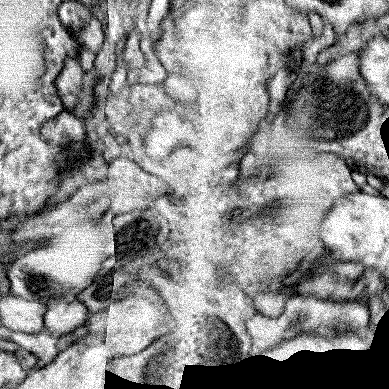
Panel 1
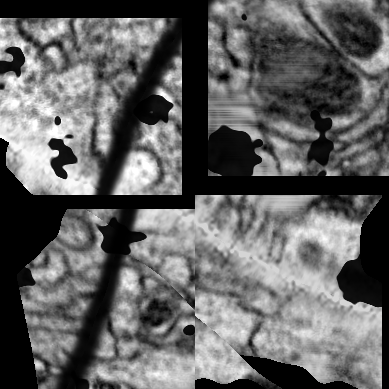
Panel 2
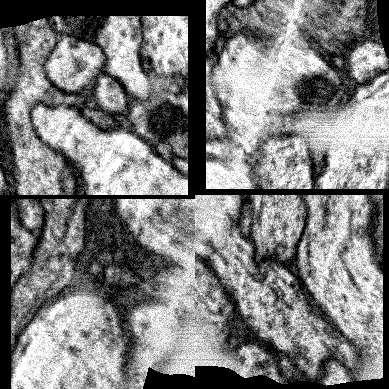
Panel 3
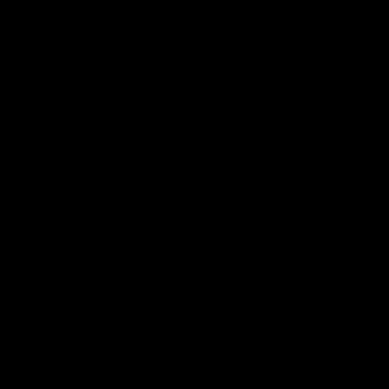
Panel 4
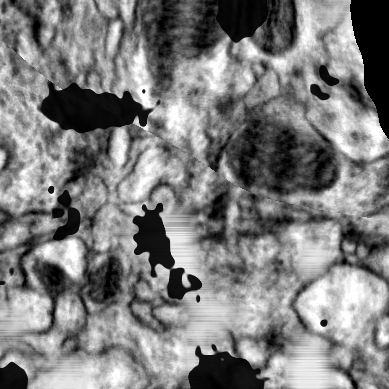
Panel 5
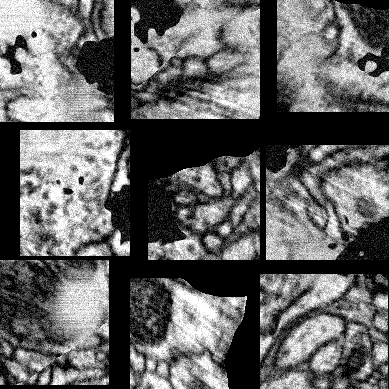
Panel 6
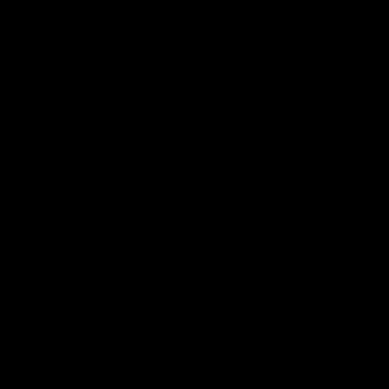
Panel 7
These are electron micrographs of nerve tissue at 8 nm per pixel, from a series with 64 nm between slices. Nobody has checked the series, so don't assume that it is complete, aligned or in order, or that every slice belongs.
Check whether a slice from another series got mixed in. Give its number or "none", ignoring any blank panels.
3

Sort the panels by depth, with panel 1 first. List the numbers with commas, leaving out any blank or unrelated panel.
1, 5, 2, 6

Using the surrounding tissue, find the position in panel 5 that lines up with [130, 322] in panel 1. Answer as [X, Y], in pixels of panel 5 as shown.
[117, 377]

